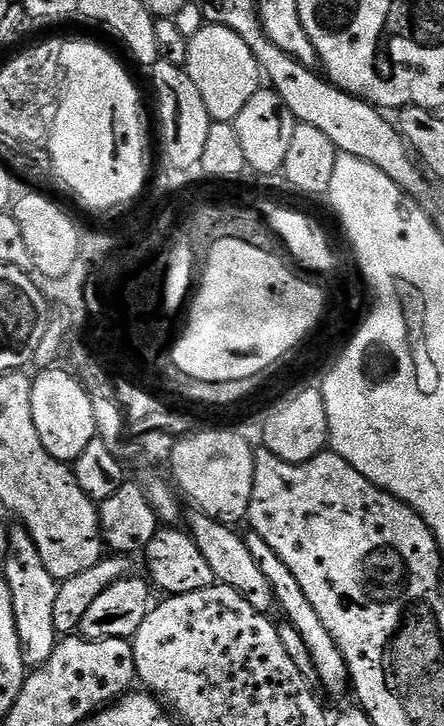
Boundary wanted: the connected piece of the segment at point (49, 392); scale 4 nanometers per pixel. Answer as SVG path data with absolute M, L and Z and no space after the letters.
M63 367L48 368L32 380L30 410L34 414L34 430L38 430L42 446L46 446L55 460L61 460L64 464L71 465L82 454L82 450L86 450L86 446L97 439L92 396L76 376Z

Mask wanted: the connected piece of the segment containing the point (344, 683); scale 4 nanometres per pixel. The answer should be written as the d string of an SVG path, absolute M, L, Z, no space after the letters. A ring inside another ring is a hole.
M249 531L244 536L244 541L254 558L254 563L262 569L262 574L266 574L270 586L274 586L279 611L284 611L283 619L292 624L294 630L298 630L298 634L302 634L302 642L306 642L306 646L310 650L310 658L314 658L314 666L318 666L320 688L328 691L332 696L344 696L347 692L349 695L350 677L346 662L342 658L342 652L330 638L330 632L326 630L326 626L322 626L322 618L318 618L314 606L310 606L310 598L306 598L302 586L298 586L298 578L294 578L294 574L290 574L290 566L286 566L286 562L282 562L282 558L278 558L278 554L274 554L274 550L270 550L266 538L262 538L257 532Z

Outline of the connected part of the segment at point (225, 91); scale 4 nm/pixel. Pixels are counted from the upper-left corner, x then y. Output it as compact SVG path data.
M205 23L204 28L198 30L198 34L194 34L189 39L188 53L183 67L187 71L190 82L198 86L198 94L202 94L202 102L206 102L206 110L216 122L235 122L238 114L242 114L243 108L246 107L246 102L250 102L250 98L254 98L254 94L262 87L260 64L254 58L250 46L246 46L246 42L242 42L242 38L234 34L234 30L221 24Z

